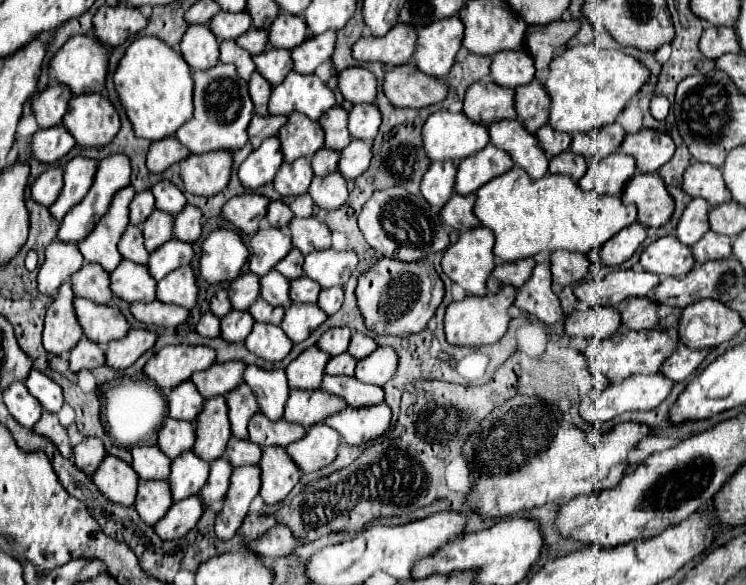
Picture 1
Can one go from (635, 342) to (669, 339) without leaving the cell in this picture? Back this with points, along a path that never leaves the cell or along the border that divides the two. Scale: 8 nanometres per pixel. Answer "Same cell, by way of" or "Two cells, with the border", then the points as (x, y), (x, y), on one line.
Same cell, by way of (652, 345)

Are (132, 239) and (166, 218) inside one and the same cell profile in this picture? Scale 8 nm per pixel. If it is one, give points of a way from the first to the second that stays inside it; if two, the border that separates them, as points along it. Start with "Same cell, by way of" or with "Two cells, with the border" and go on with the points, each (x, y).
Two cells, with the border (142, 225), (144, 234), (144, 245), (146, 246), (146, 249), (150, 252)

